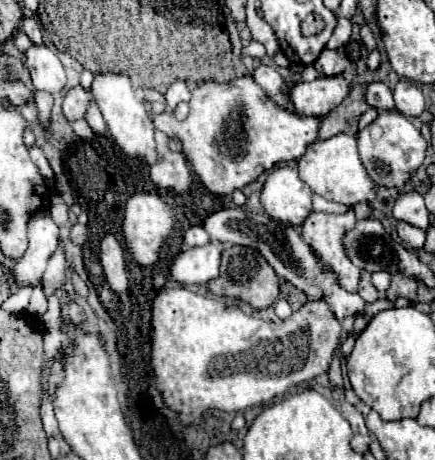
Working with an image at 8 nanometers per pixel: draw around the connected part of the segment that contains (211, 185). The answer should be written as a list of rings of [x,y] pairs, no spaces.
[[[249,75],[235,77],[227,83],[205,81],[191,91],[187,115],[187,141],[183,141],[183,153],[189,159],[193,171],[201,183],[215,195],[231,195],[235,189],[243,189],[253,183],[263,171],[273,169],[277,163],[297,161],[307,147],[317,139],[321,121],[317,117],[299,115],[285,107],[279,107]]]

